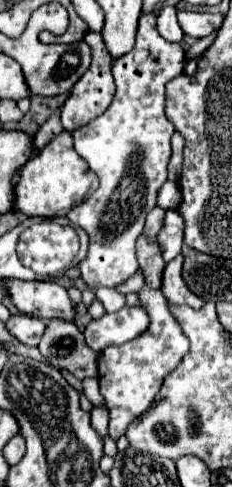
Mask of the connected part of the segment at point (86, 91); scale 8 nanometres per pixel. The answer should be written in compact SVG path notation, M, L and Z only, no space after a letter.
M89 31L85 35L85 41L89 43L91 47L91 65L89 69L85 71L85 75L75 83L75 87L71 89L69 93L69 99L65 101L63 109L61 109L61 121L63 121L63 127L67 131L77 131L79 127L83 127L85 123L93 121L95 117L99 117L113 101L113 95L115 95L115 83L113 83L113 75L111 75L111 55L109 51L105 49L105 43L103 43L103 37L101 33L93 33Z

